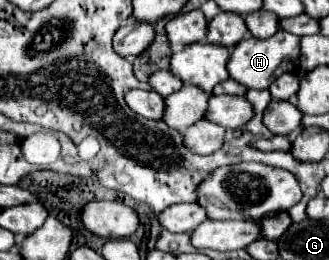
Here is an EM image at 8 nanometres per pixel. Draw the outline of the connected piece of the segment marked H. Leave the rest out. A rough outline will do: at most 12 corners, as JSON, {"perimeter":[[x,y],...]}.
{"perimeter":[[277,31],[243,39],[229,59],[229,77],[267,89],[299,67],[301,37]]}

